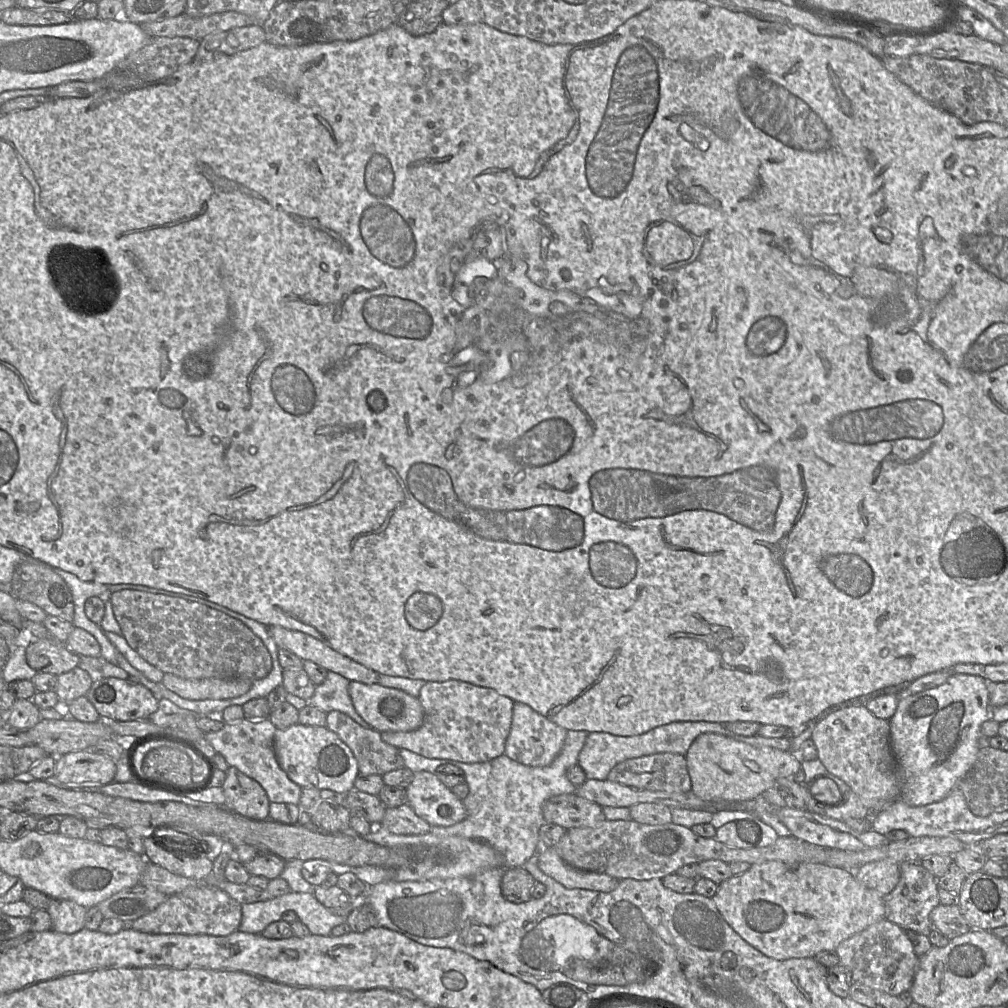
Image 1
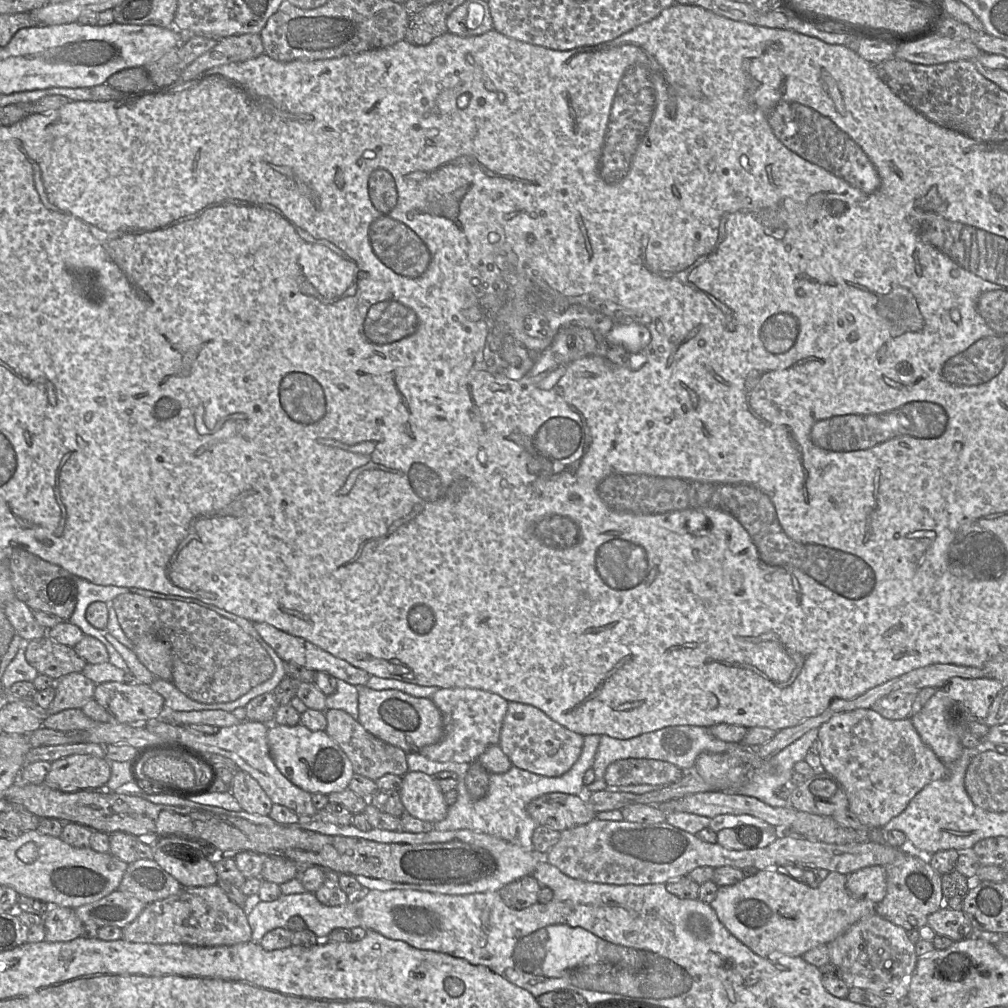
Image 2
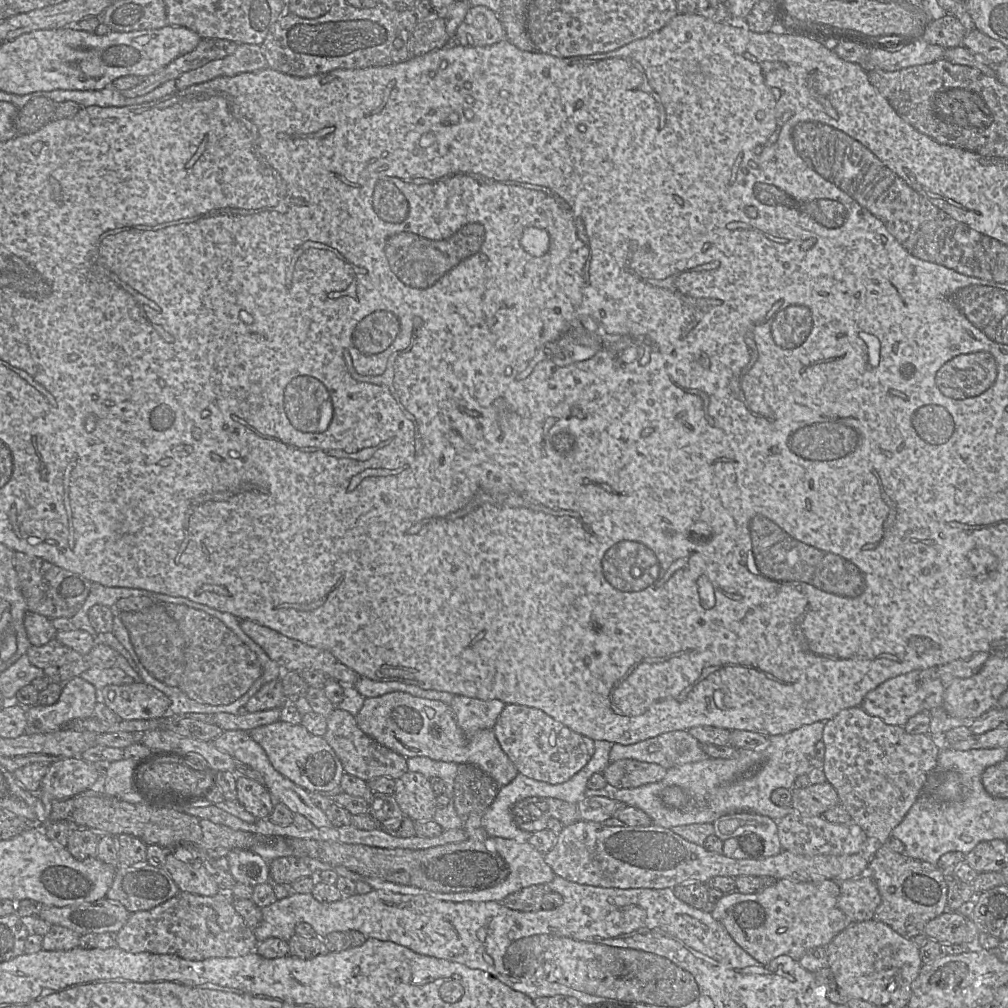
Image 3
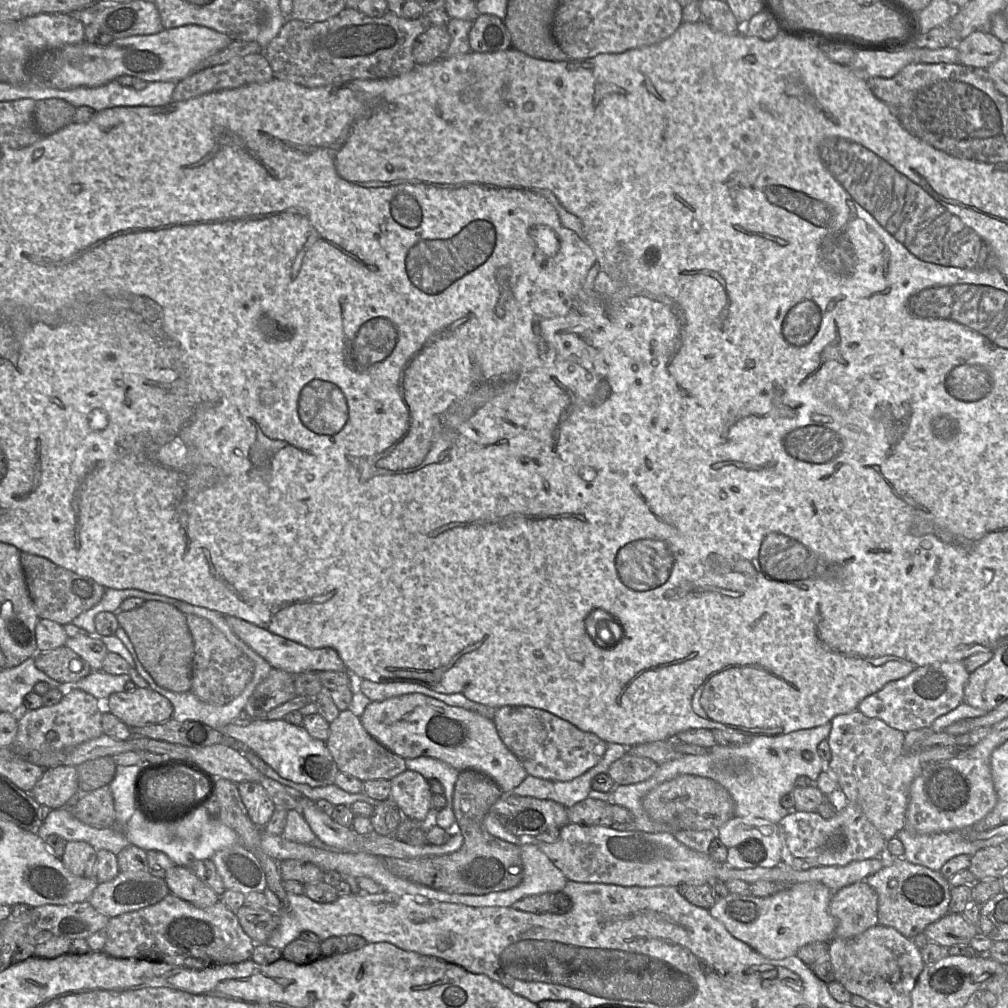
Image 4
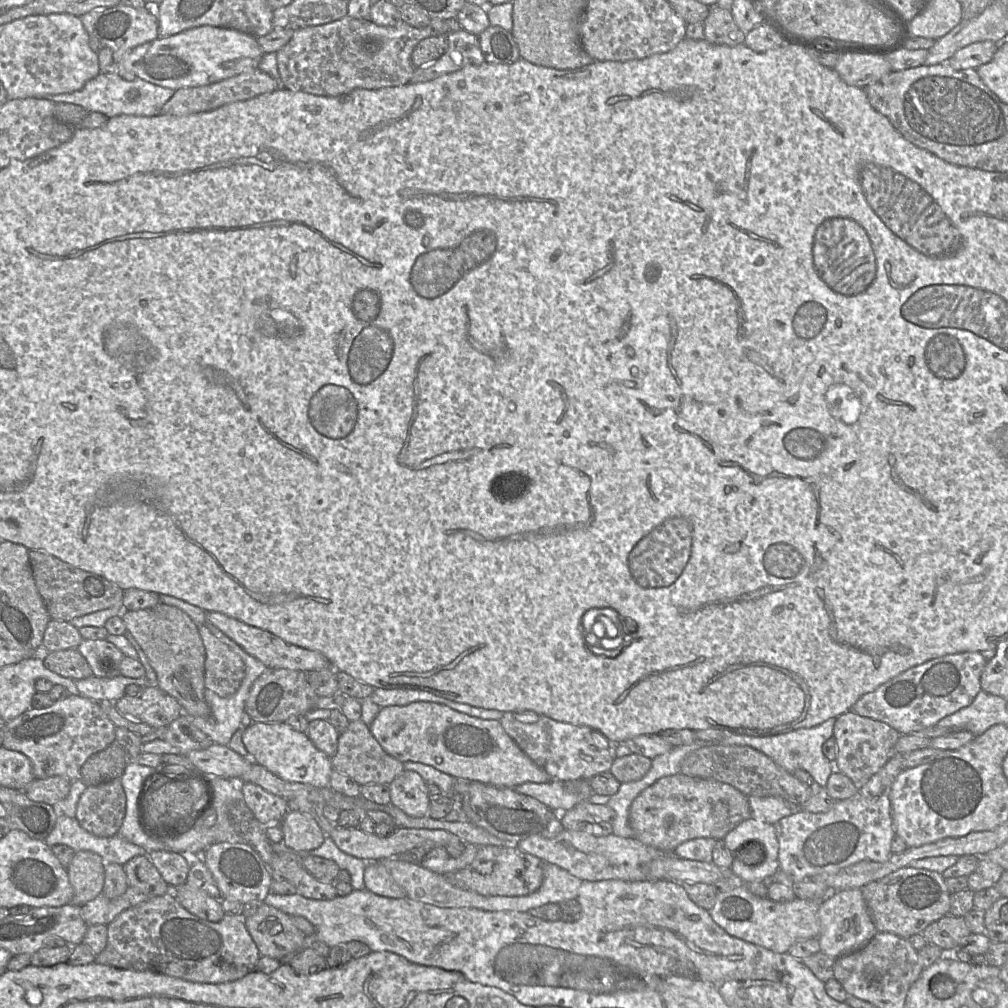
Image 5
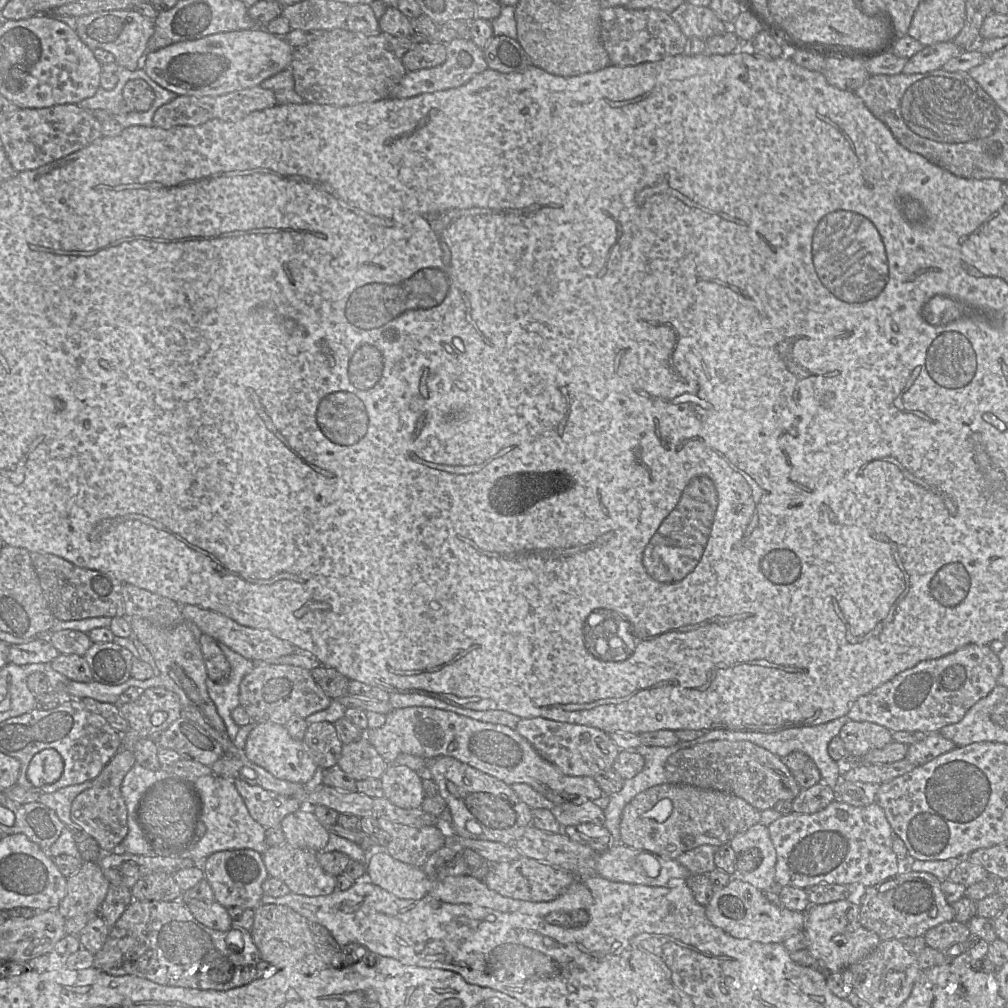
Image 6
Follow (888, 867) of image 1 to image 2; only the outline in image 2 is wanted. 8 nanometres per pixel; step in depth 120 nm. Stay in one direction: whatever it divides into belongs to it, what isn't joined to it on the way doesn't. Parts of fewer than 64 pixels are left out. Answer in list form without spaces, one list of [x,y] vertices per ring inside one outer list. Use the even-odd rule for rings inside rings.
[[[868,866],[847,875],[846,889],[855,898],[879,903],[887,892],[885,867]]]

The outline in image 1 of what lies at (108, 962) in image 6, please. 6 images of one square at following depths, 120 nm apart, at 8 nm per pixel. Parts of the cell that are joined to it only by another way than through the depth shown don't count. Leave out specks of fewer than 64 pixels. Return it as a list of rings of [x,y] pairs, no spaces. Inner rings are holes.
[[[212,878],[209,883],[199,883],[179,893],[168,896],[157,908],[128,924],[127,927],[150,934],[227,936],[238,930],[241,919],[242,905],[216,885],[213,885]]]

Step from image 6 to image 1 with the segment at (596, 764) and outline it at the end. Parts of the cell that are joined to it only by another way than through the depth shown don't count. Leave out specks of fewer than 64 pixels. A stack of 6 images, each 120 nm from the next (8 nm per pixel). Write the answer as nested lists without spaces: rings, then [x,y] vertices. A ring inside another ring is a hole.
[[[514,702],[511,729],[506,739],[504,755],[527,766],[548,766],[560,753],[566,734],[567,730],[565,728],[548,720],[529,705]]]

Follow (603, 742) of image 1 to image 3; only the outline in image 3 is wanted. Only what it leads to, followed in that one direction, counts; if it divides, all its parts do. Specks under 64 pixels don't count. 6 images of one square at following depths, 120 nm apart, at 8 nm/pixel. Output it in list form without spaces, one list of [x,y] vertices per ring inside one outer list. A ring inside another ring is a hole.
[[[687,730],[662,733],[635,744],[613,743],[609,755],[610,762],[636,759],[657,763],[666,769],[708,758],[709,755],[703,750],[702,744]]]

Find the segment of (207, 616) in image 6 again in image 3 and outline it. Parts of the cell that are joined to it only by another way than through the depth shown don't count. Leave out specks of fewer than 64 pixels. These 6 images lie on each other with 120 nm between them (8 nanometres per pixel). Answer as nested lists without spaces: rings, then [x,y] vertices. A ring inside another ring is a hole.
[[[240,620],[240,627],[249,638],[251,638],[263,649],[272,661],[276,662],[282,668],[283,672],[295,671],[300,674],[304,670],[322,671],[331,679],[335,679],[342,684],[351,684],[354,686],[360,678],[360,676],[353,669],[340,662],[327,650],[323,650],[285,636],[278,631],[254,620]]]

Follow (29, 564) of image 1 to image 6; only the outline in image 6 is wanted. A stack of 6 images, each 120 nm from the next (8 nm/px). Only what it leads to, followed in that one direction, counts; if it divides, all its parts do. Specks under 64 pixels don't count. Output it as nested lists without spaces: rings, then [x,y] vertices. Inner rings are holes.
[[[31,552],[30,559],[38,575],[48,606],[57,620],[81,620],[92,617],[124,616],[122,582],[98,570],[87,569],[50,553]]]

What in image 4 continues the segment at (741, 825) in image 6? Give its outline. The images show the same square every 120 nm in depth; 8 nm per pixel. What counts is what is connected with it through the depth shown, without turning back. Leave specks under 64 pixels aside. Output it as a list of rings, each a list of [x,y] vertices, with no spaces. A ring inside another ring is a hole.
[[[679,775],[662,782],[644,796],[642,806],[661,827],[660,832],[672,834],[679,830],[717,831],[735,816],[735,804],[729,792],[716,781],[695,775]]]

